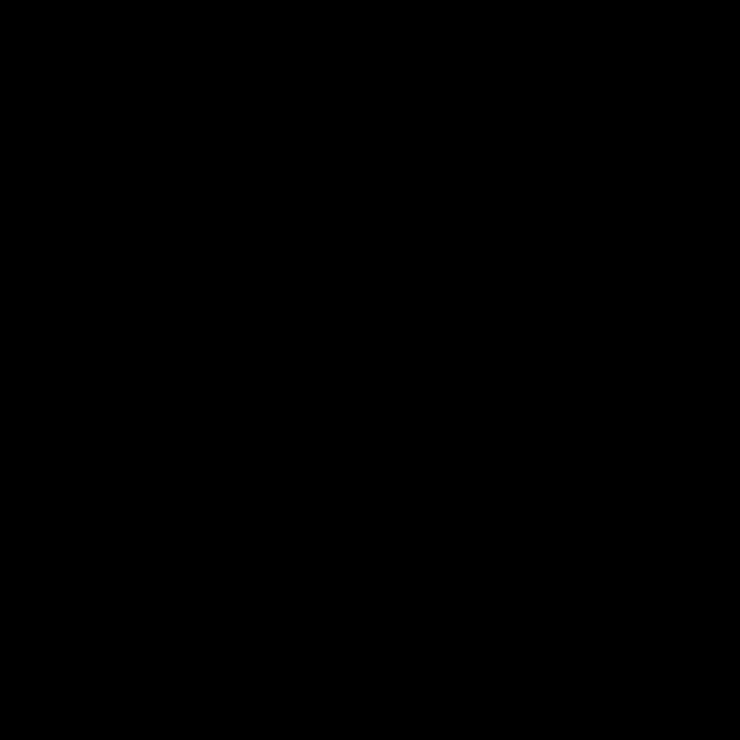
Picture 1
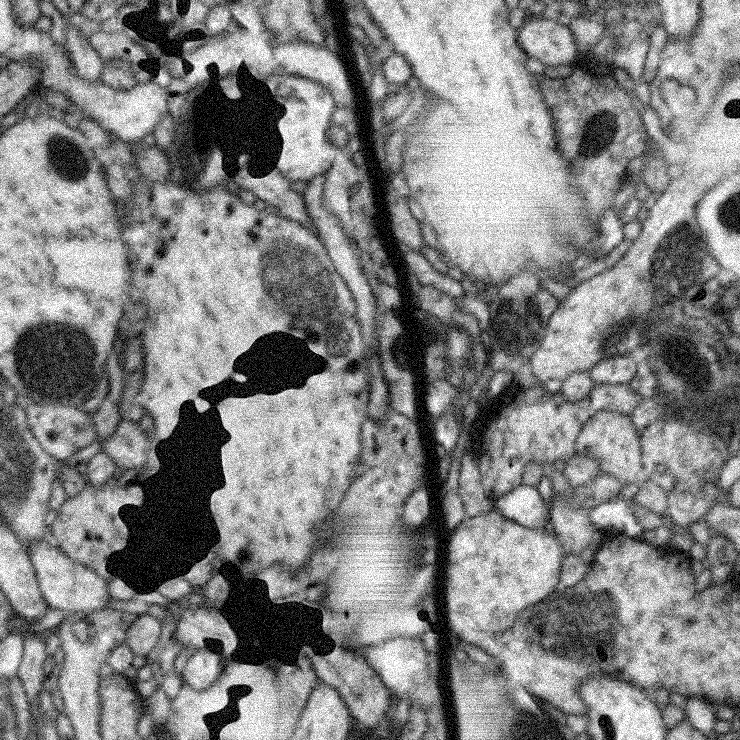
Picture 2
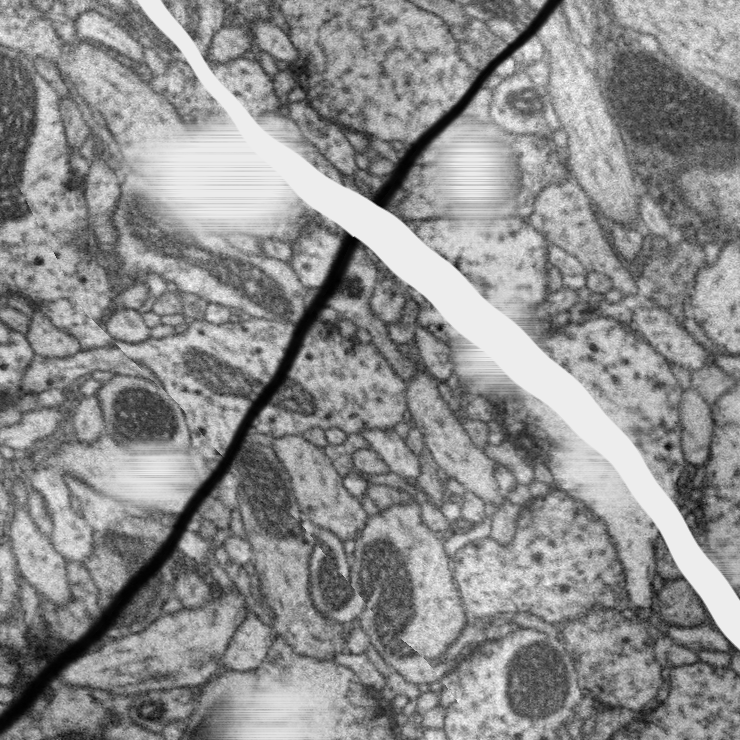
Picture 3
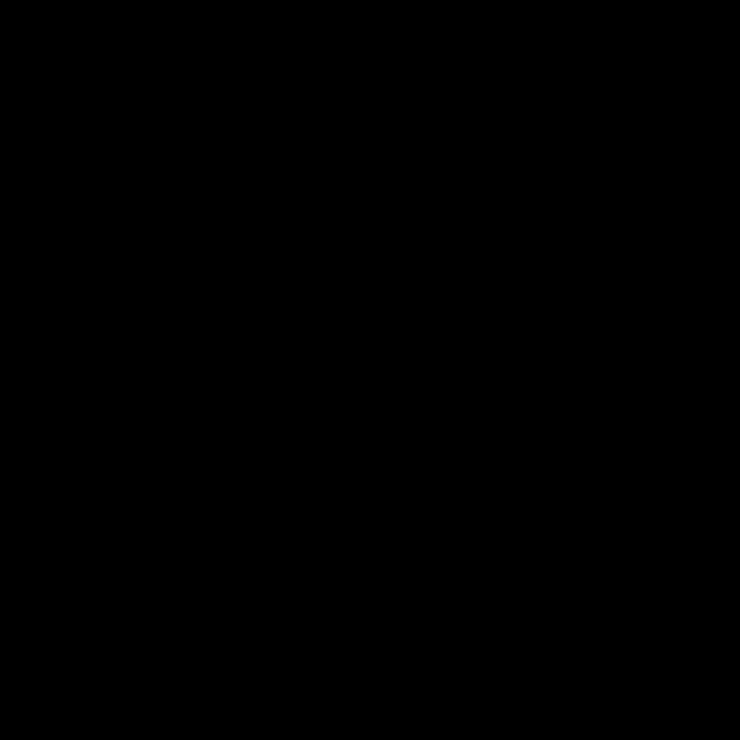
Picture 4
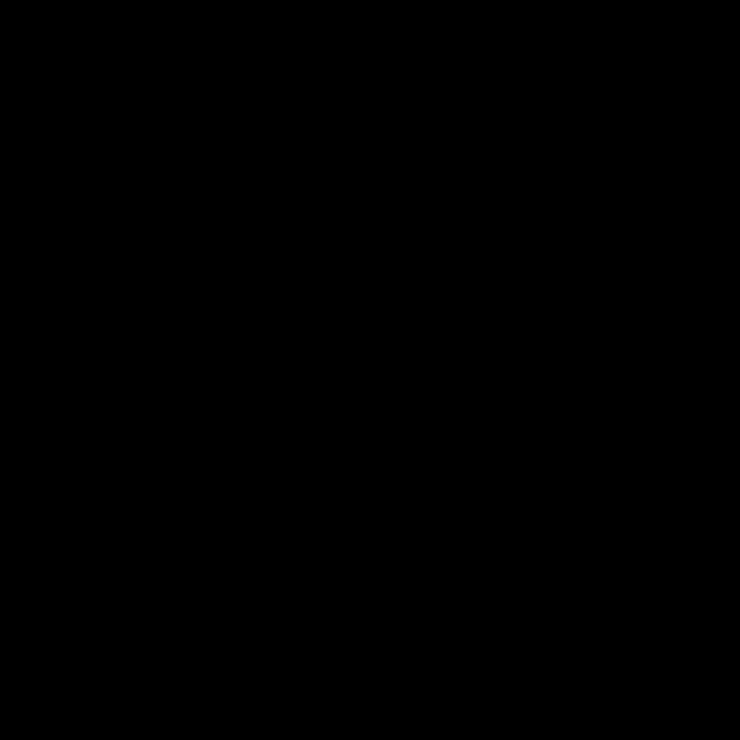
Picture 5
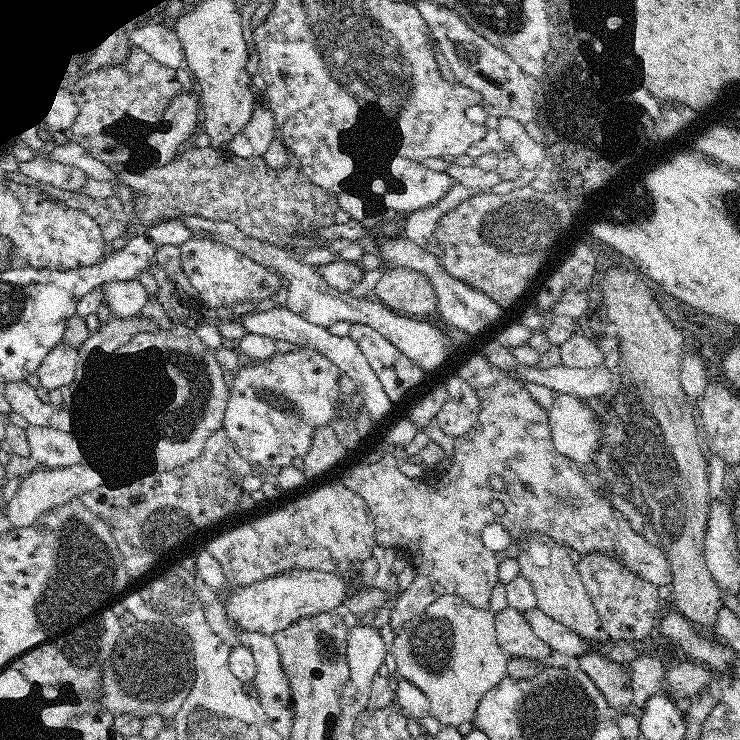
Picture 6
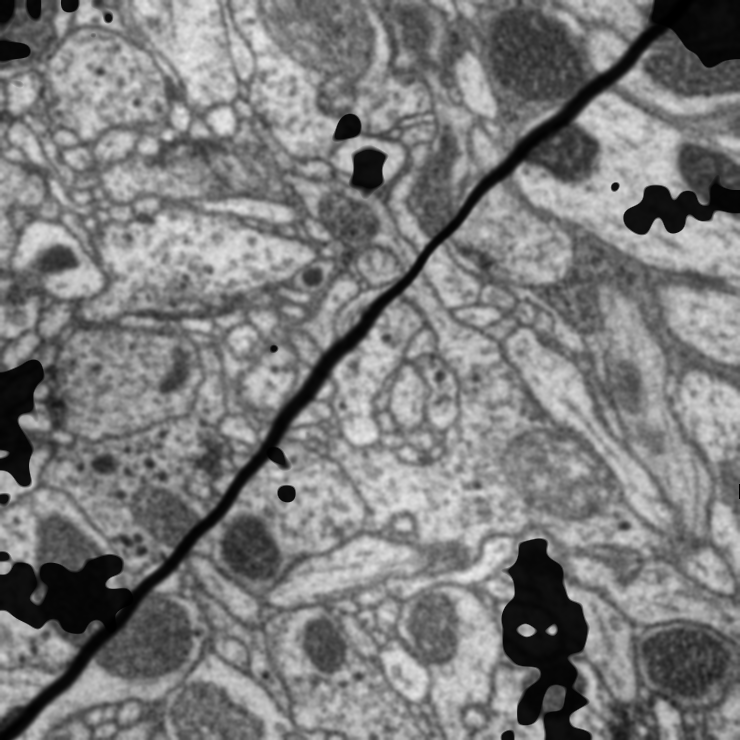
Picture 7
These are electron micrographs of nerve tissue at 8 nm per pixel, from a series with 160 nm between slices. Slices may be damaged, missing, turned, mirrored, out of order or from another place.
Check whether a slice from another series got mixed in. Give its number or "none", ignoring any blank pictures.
2

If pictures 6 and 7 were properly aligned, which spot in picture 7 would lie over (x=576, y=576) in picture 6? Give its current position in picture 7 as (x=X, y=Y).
(x=570, y=548)

